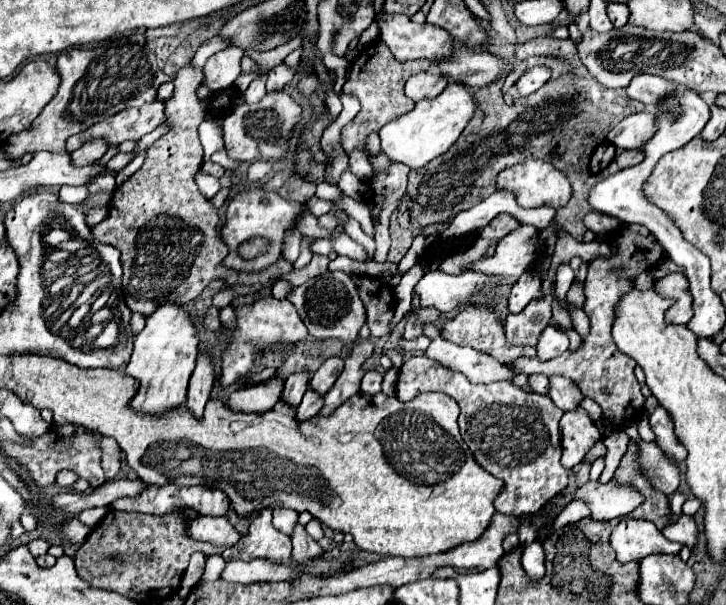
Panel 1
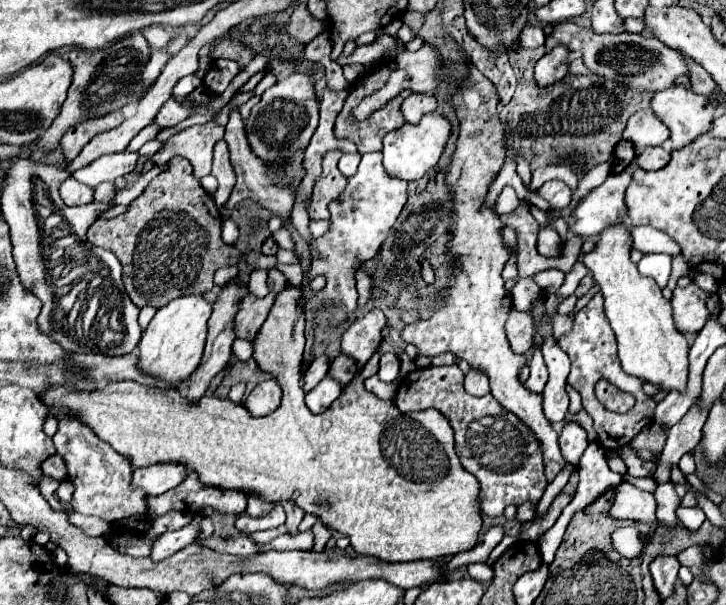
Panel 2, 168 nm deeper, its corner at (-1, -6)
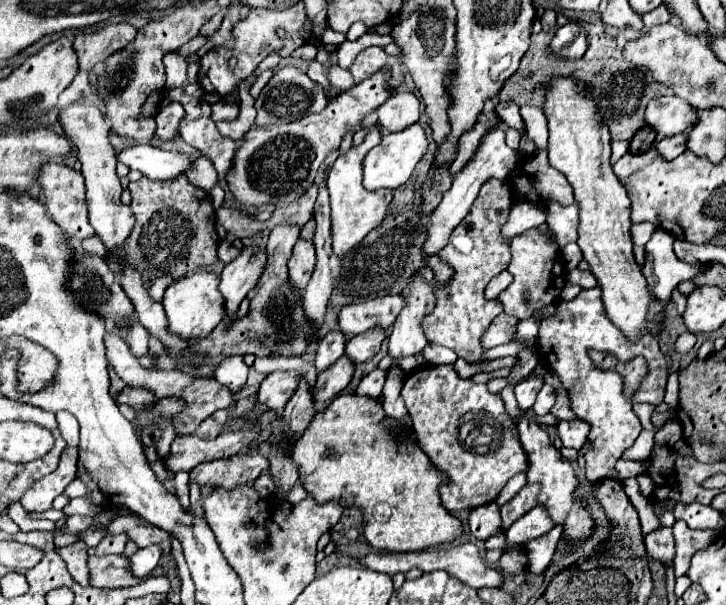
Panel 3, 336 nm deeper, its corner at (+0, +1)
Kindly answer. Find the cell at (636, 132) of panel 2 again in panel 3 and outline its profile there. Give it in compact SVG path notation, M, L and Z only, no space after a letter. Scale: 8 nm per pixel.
M659 96L645 108L645 124L651 126L657 138L681 134L695 122L695 108L677 96Z

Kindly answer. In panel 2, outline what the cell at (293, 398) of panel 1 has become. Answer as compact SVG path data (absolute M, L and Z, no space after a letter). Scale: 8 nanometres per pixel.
M326 355L316 357L316 359L310 363L310 367L308 367L308 371L304 373L304 377L302 377L302 389L304 389L304 391L314 389L314 387L322 381L322 377L326 377L328 367L330 367L330 359L328 359Z

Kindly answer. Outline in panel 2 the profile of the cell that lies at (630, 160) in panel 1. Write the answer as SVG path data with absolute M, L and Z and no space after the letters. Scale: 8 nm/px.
M648 147L644 153L636 157L636 163L642 169L658 169L658 167L668 165L668 159L670 159L670 151L662 147Z

